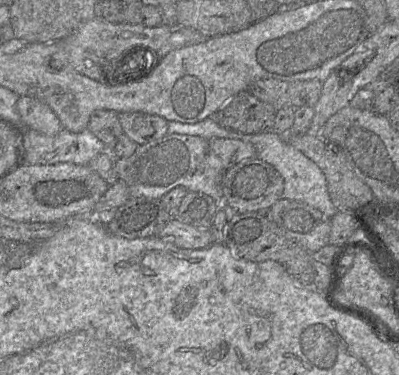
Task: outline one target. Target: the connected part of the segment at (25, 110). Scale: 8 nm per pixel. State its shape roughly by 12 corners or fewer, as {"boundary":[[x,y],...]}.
{"boundary":[[20,96],[16,107],[30,129],[48,136],[62,129],[52,109]]}

